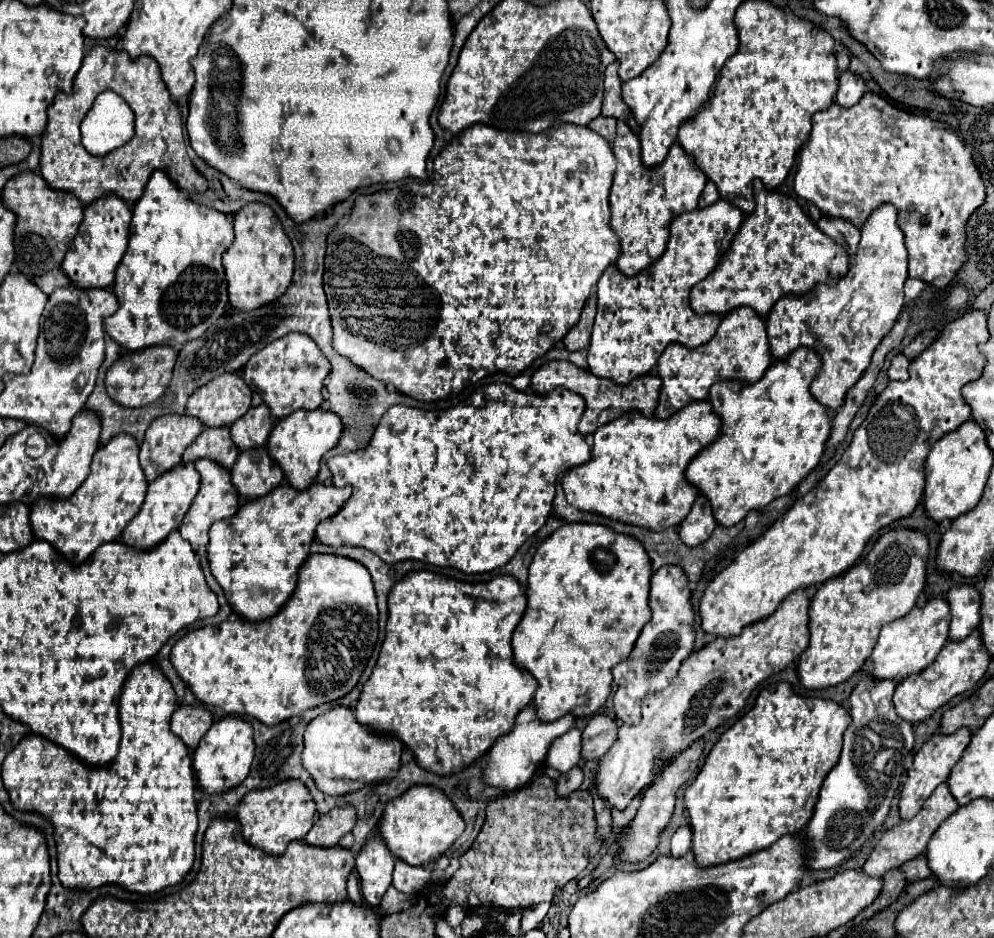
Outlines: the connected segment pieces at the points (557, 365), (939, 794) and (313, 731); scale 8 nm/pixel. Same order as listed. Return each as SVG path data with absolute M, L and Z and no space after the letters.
M550 361L546 365L542 365L534 375L532 375L532 383L530 387L544 395L556 387L566 387L578 395L582 395L586 399L586 406L584 415L578 423L578 431L582 435L588 435L588 433L594 433L598 427L602 427L604 423L610 423L612 419L620 417L620 413L624 411L630 411L630 409L640 409L646 417L652 417L654 411L656 411L656 405L658 405L658 395L660 395L660 387L662 387L662 379L658 375L652 375L652 373L646 373L646 375L640 375L636 377L634 381L630 381L628 385L618 385L614 383L612 379L602 379L602 377L596 377L592 375L588 369L582 369L570 361Z
M946 783L938 785L938 787L934 789L934 793L924 801L922 809L920 809L912 819L902 819L896 827L888 829L888 831L882 835L882 839L878 841L878 845L872 849L868 861L864 863L864 871L866 871L868 875L884 875L888 869L900 867L900 865L904 865L908 859L914 859L916 855L924 853L924 851L926 851L926 845L928 845L930 837L934 835L934 831L938 829L938 825L940 825L946 817L950 817L956 809L958 809L958 803L956 803L956 799L952 797L948 785L946 785Z
M336 705L324 715L312 719L304 733L302 765L314 777L320 791L328 795L344 795L370 783L382 783L396 777L404 745L398 737L368 731L354 717L352 707Z

